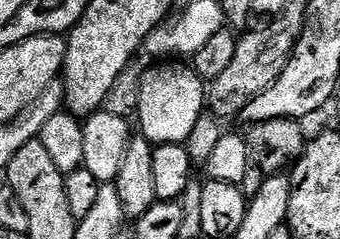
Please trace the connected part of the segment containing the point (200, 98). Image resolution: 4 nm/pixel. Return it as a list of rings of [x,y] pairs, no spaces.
[[[163,62],[149,69],[137,87],[136,115],[142,137],[153,145],[163,143],[186,143],[195,123],[207,106],[207,86],[204,79],[181,62]]]

